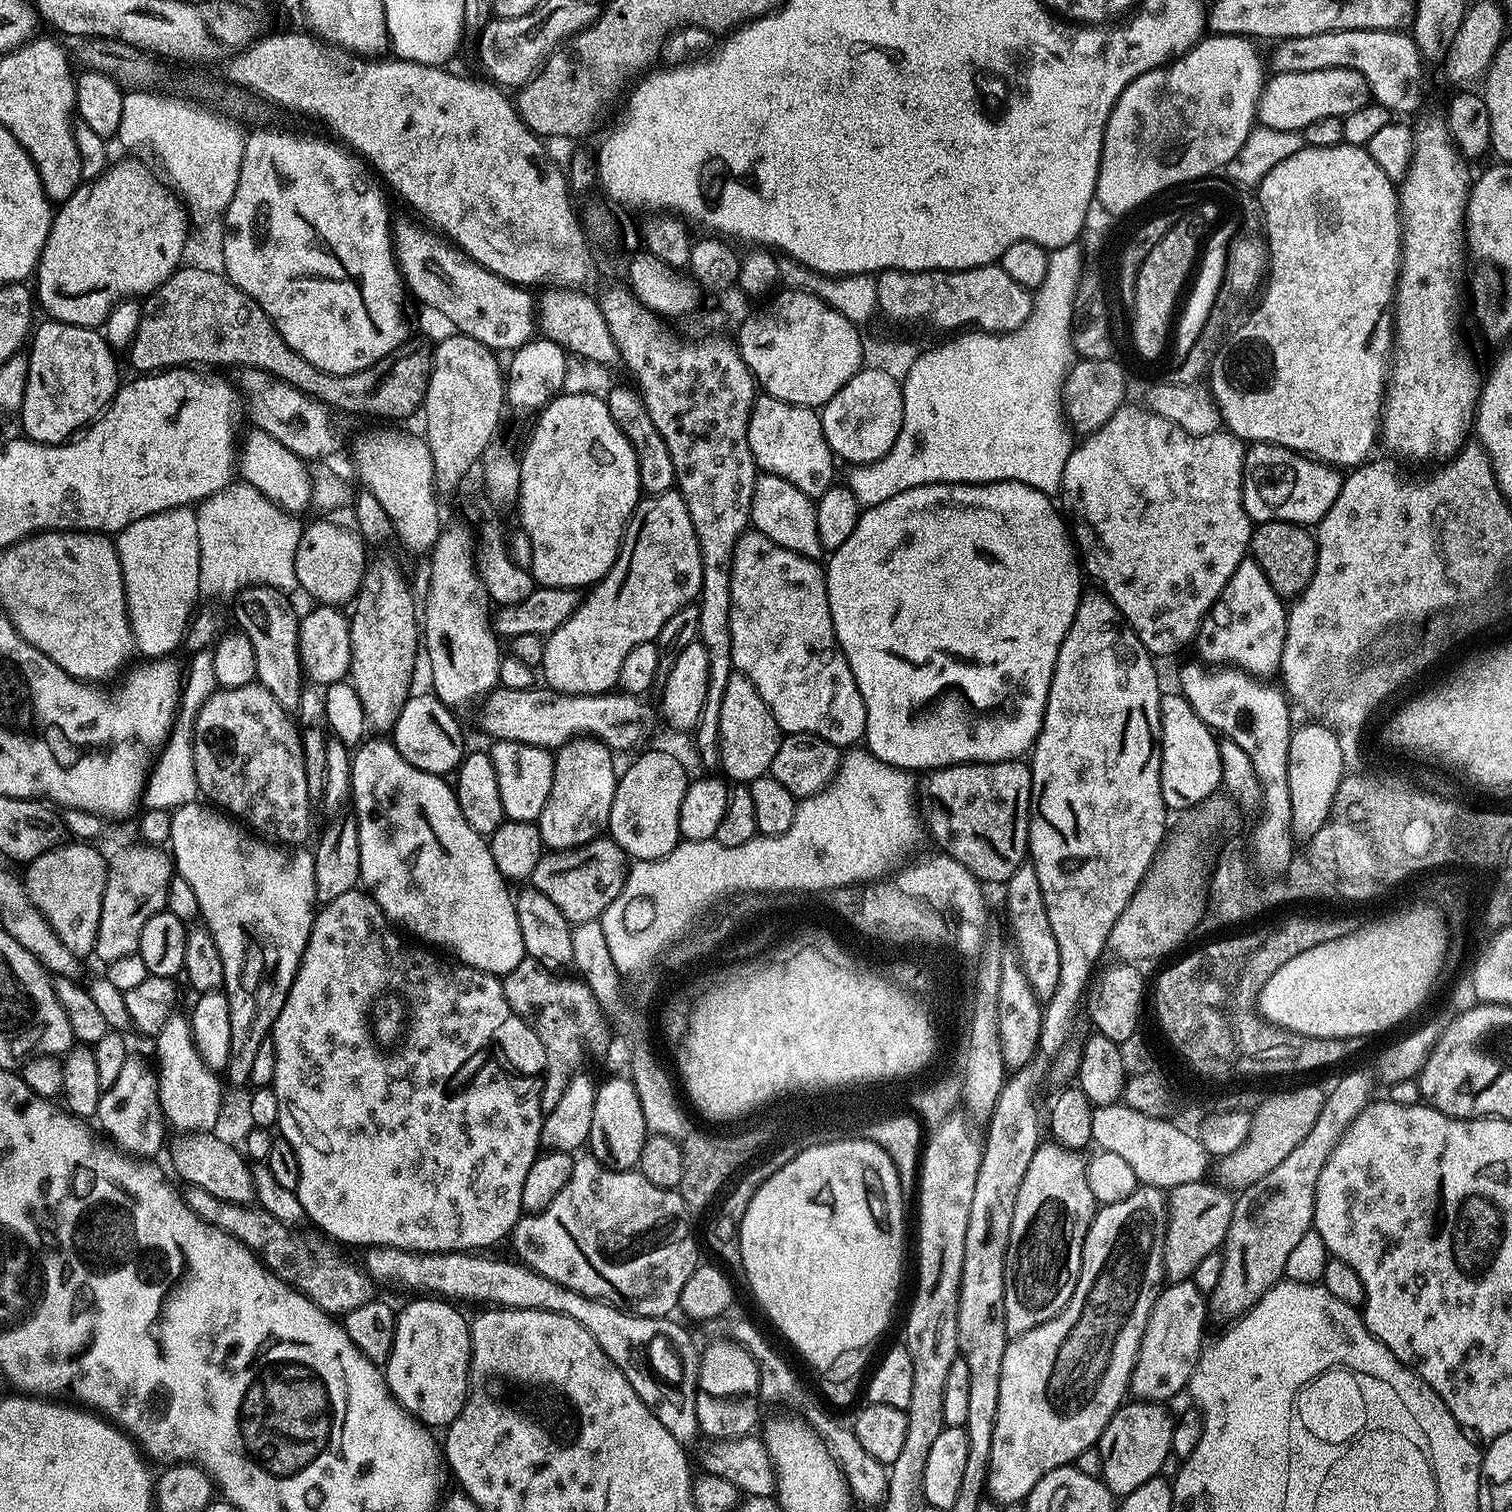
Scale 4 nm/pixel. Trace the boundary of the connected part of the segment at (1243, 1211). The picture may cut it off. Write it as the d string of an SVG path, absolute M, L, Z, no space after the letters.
M1354 1070L1344 1075L1332 1090L1329 1089L1313 1129L1290 1152L1289 1157L1266 1177L1237 1195L1230 1230L1222 1248L1222 1276L1210 1294L1210 1306L1215 1313L1222 1312L1227 1318L1243 1315L1283 1279L1291 1251L1313 1227L1318 1176L1354 1118L1371 1103L1375 1095L1373 1092L1374 1076L1370 1071Z

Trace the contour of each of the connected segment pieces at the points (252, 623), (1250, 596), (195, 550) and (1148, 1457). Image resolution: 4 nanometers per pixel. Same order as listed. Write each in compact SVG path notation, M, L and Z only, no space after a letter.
M249 587L241 591L234 600L236 601L235 627L244 632L246 638L250 638L250 646L254 646L256 680L262 686L266 686L266 690L270 690L270 694L274 694L274 698L278 698L278 702L287 713L292 714L297 711L299 706L300 691L306 684L306 672L302 667L300 658L300 620L298 619L298 612L296 616L295 610L292 609L292 604L287 598L289 597L277 588Z
M1245 558L1234 574L1230 574L1222 594L1204 616L1194 644L1209 663L1237 666L1268 678L1280 667L1286 620L1285 601L1270 586L1262 566L1254 559Z
M189 506L187 508L168 508L165 512L159 512L158 514L150 514L146 518L138 518L133 520L130 526L126 526L119 532L115 537L114 543L116 545L116 553L120 559L120 565L122 566L122 578L124 579L124 597L128 599L128 620L132 623L132 637L136 639L136 646L139 652L139 655L144 655L144 658L168 658L173 654L172 651L175 650L179 644L183 645L186 640L186 633L190 627L190 621L193 619L194 611L192 612L192 607L196 604L196 599L201 599L202 593L199 586L199 536L198 536L198 518L197 518L197 509L195 507Z
M1133 1399L1131 1402L1125 1402L1120 1409L1110 1418L1106 1430L1100 1435L1098 1447L1102 1458L1102 1479L1104 1484L1113 1497L1123 1498L1129 1496L1134 1490L1138 1490L1138 1486L1142 1486L1142 1482L1150 1482L1160 1476L1162 1470L1162 1462L1166 1456L1172 1454L1172 1425L1174 1416L1167 1412L1165 1405L1160 1402L1151 1400Z

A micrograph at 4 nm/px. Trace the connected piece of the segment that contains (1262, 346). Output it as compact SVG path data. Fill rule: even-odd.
M1342 143L1325 148L1301 146L1298 154L1290 154L1286 162L1278 162L1278 166L1274 166L1274 170L1270 170L1270 174L1266 174L1266 178L1260 180L1259 192L1258 207L1262 213L1262 231L1268 241L1270 271L1266 276L1266 287L1259 297L1260 305L1258 300L1255 307L1247 313L1246 319L1235 329L1236 345L1233 348L1225 347L1222 359L1215 365L1217 368L1212 372L1212 384L1210 383L1212 398L1220 411L1223 427L1239 440L1257 444L1277 444L1289 448L1291 452L1302 452L1314 460L1331 464L1337 469L1351 470L1369 459L1368 451L1371 450L1376 436L1378 440L1378 433L1382 428L1382 409L1386 381L1390 376L1390 353L1394 348L1394 332L1391 327L1380 328L1380 323L1384 320L1384 311L1387 308L1389 311L1393 303L1396 283L1400 278L1402 217L1398 188L1390 178L1386 178L1386 174L1382 174L1382 166L1378 166L1378 162L1370 158L1367 147Z

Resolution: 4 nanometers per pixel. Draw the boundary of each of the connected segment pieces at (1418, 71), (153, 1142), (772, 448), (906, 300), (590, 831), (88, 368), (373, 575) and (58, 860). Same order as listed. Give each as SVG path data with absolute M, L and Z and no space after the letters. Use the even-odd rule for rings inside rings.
M1342 30L1330 34L1310 34L1310 38L1290 38L1275 45L1276 53L1270 56L1270 64L1276 72L1305 72L1306 70L1330 70L1331 68L1349 68L1366 78L1371 99L1381 104L1389 114L1396 112L1416 112L1420 108L1420 99L1424 96L1424 60L1421 48L1413 37L1404 30Z
M129 1055L122 1065L114 1086L103 1089L95 1119L100 1120L99 1131L121 1152L133 1158L156 1158L164 1144L166 1121L160 1108L156 1074L151 1063Z
M767 394L757 395L748 419L748 441L752 456L756 459L756 467L761 473L786 478L786 482L798 486L802 494L813 498L826 494L826 490L832 487L834 483L832 475L836 472L835 466L832 465L834 457L826 442L826 434L822 430L820 412L817 409L804 408L801 404L787 404Z
M999 263L961 272L903 272L890 270L876 276L879 311L892 320L925 320L936 328L1013 332L1032 313L1033 293L1024 288Z
M577 738L555 749L554 755L554 782L538 821L540 837L545 849L573 850L591 843L607 829L618 779L612 761L614 752L601 740Z
M51 318L45 321L35 325L30 337L26 394L18 421L24 427L23 435L36 444L63 444L111 404L118 391L116 360L113 349L97 329Z
M384 552L381 556L374 555L367 561L364 567L364 577L361 580L361 586L359 592L354 597L354 605L356 604L356 609L350 612L350 642L352 646L352 666L350 669L350 682L354 686L354 690L358 694L358 698L362 698L362 710L366 714L368 719L369 729L375 730L377 728L377 733L388 734L391 733L393 726L398 722L398 714L402 714L402 706L408 701L410 695L410 689L408 686L412 678L412 659L416 656L416 648L418 652L418 647L422 642L422 628L418 623L418 600L412 597L412 588L408 585L408 580L404 577L404 572L402 569L396 565L396 560L391 556L390 553Z
M67 842L34 858L27 865L28 873L22 879L32 901L50 922L54 934L66 942L77 958L91 957L96 947L98 922L102 914L102 894L106 890L109 861L88 842Z

